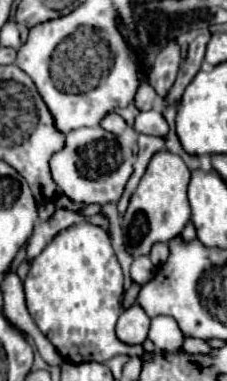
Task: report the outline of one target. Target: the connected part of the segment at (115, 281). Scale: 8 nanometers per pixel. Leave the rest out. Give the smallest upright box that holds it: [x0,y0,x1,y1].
[23,220,144,362]

